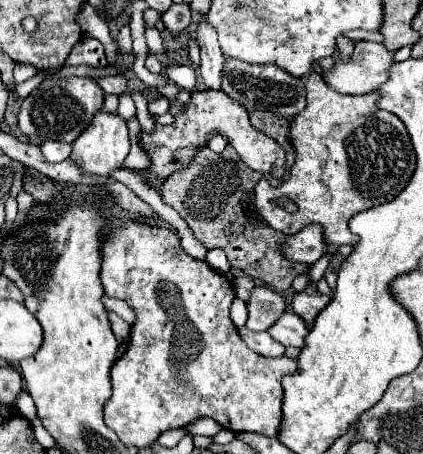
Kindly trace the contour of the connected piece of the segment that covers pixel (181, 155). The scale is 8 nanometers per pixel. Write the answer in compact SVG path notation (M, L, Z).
M193 91L191 93L191 103L185 105L185 113L175 117L175 123L165 127L165 125L155 125L155 131L151 135L141 133L141 145L143 149L149 153L151 157L151 167L149 171L155 173L159 179L167 179L171 173L183 169L195 155L195 149L205 147L207 141L221 133L227 143L231 143L235 147L241 161L247 163L253 171L261 171L267 173L279 181L283 181L285 175L285 149L273 139L267 137L265 133L259 133L259 129L255 129L249 121L249 111L243 109L243 105L239 105L237 101L233 101L231 97L227 97L223 91Z

